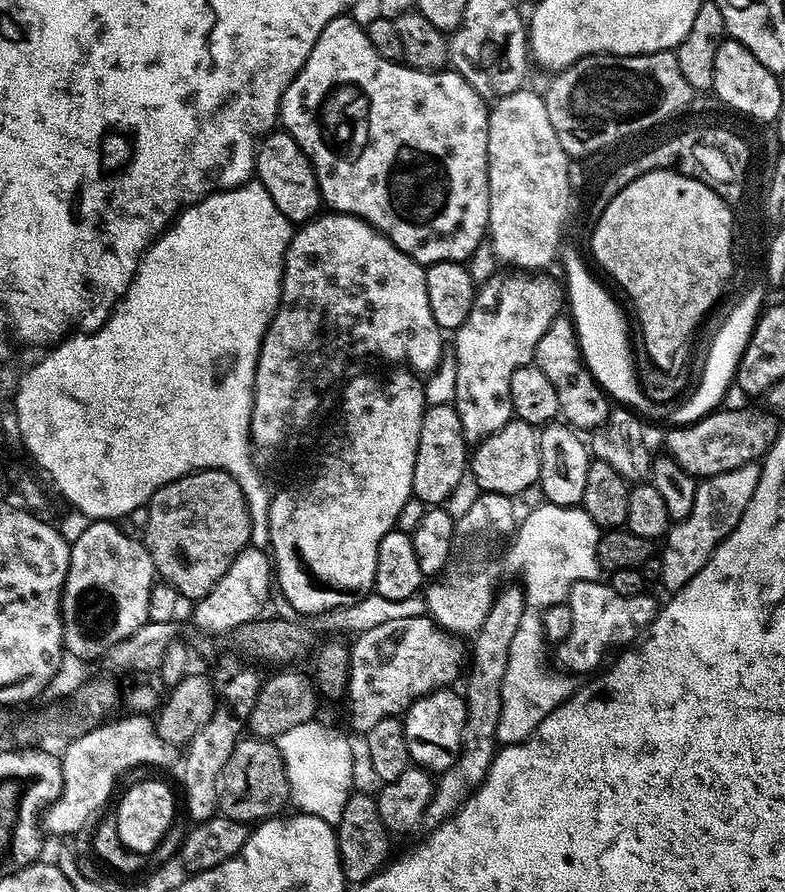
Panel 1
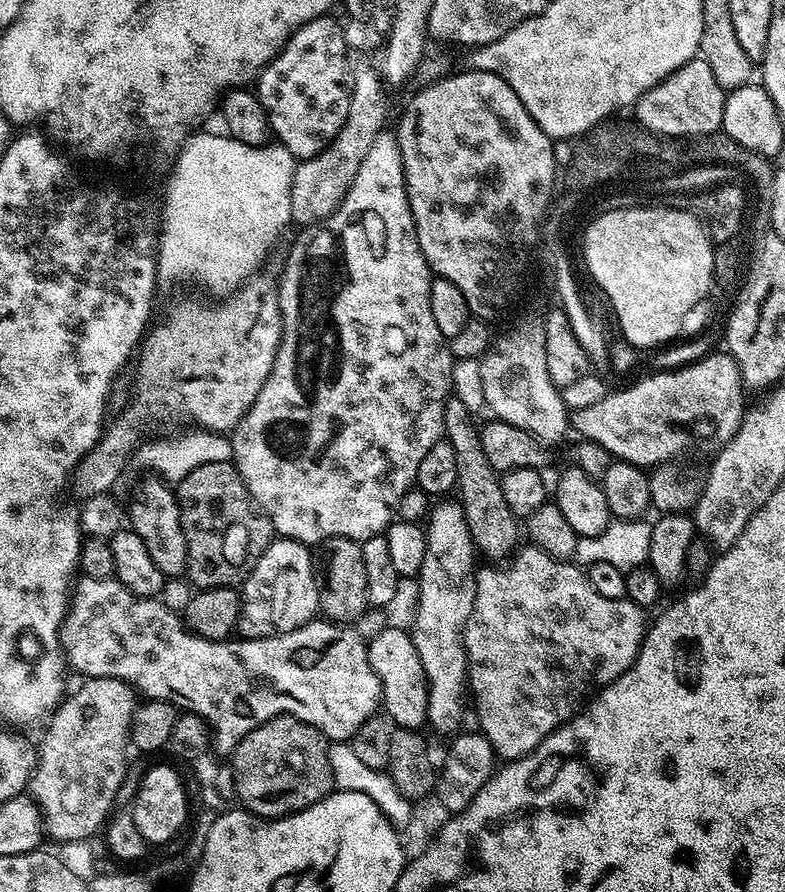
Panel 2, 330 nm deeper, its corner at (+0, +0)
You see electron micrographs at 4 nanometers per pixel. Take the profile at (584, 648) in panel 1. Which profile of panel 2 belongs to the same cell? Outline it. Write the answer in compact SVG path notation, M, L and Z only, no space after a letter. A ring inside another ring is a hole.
M521 547L507 566L488 566L492 568L484 569L481 567L476 572L476 597L470 610L470 618L464 627L464 654L468 658L466 684L470 689L470 700L472 696L473 702L476 703L476 716L480 719L478 728L490 742L492 751L504 762L521 760L523 756L529 756L548 735L561 728L563 724L567 724L577 712L581 711L601 688L613 684L635 662L646 635L646 623L644 624L646 612L643 607L627 598L622 600L605 598L602 594L598 594L598 590L594 590L594 586L590 586L588 573L583 567L567 560L555 560L541 548L527 547Z

